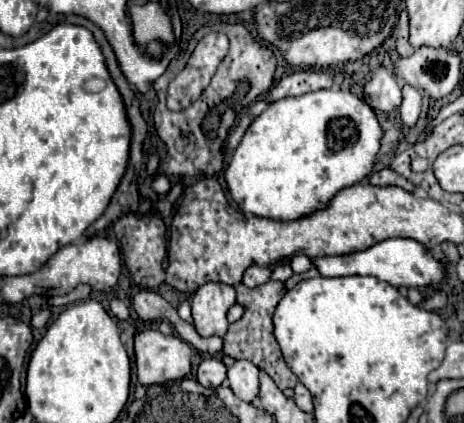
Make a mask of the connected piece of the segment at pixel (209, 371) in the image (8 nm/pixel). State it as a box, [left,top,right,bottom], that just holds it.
[198,357,226,387]

